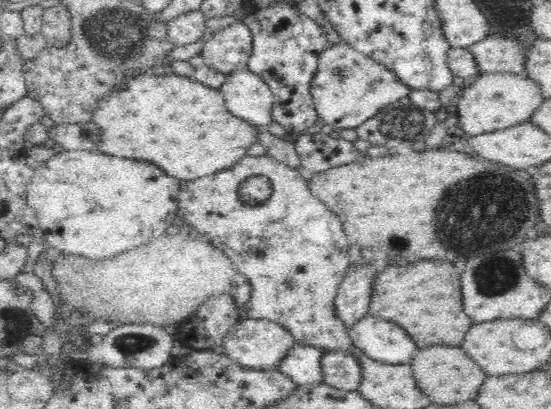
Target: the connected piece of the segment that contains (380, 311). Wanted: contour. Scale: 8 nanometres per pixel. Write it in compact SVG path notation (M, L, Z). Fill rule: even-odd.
M448 261L414 263L395 262L388 271L380 273L367 311L370 315L392 320L403 327L424 349L430 345L462 345L474 321L464 313L460 271Z

